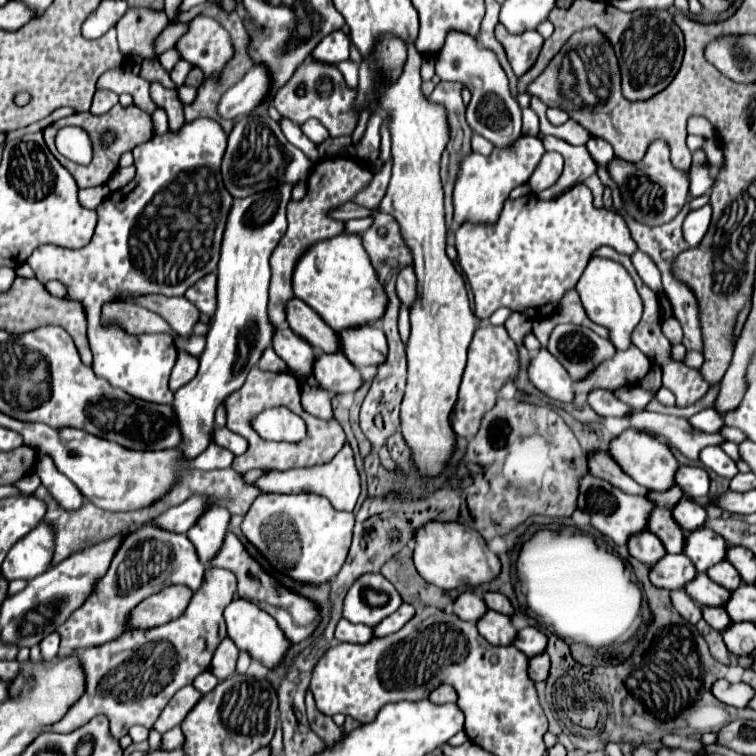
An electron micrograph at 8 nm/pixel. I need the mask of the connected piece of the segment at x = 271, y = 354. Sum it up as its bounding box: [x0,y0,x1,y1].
[260,348,288,372]

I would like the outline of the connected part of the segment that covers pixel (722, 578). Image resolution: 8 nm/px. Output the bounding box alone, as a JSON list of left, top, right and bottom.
[708,560,742,590]

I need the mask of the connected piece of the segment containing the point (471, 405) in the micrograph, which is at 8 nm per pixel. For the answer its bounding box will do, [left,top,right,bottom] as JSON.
[450,326,518,438]

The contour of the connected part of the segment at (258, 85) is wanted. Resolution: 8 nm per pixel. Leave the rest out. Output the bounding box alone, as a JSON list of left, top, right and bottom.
[218,66,266,120]

